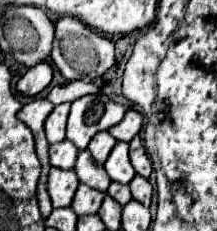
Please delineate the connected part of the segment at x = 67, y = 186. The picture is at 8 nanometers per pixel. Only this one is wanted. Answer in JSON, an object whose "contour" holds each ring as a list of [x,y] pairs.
{"contour":[[[56,167],[50,169],[48,193],[52,199],[52,207],[68,207],[74,193],[76,193],[76,187],[78,187],[78,177],[72,169],[70,171],[56,169]]]}

